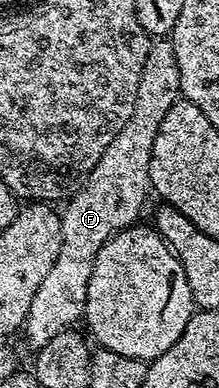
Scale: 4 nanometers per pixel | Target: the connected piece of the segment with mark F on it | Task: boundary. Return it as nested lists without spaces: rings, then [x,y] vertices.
[[[151,41],[144,68],[140,72],[140,88],[136,88],[136,104],[128,124],[116,132],[116,140],[104,148],[104,156],[100,156],[96,168],[92,168],[86,181],[61,211],[60,253],[56,255],[56,264],[52,264],[48,276],[44,276],[40,288],[36,288],[36,296],[32,296],[32,308],[28,308],[24,323],[31,347],[48,344],[52,336],[77,327],[83,321],[88,300],[88,280],[92,276],[92,264],[96,264],[96,252],[100,252],[100,248],[113,234],[139,221],[138,213],[146,202],[146,190],[148,194],[151,189],[152,140],[156,140],[160,120],[168,116],[168,108],[180,101],[181,92],[180,68],[176,64],[173,41]]]

